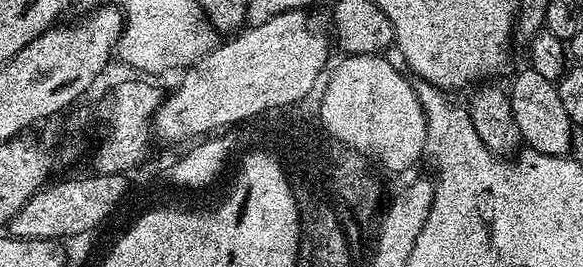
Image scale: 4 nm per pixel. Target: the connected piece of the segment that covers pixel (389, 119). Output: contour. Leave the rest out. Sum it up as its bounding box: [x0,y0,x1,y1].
[317,54,426,171]

